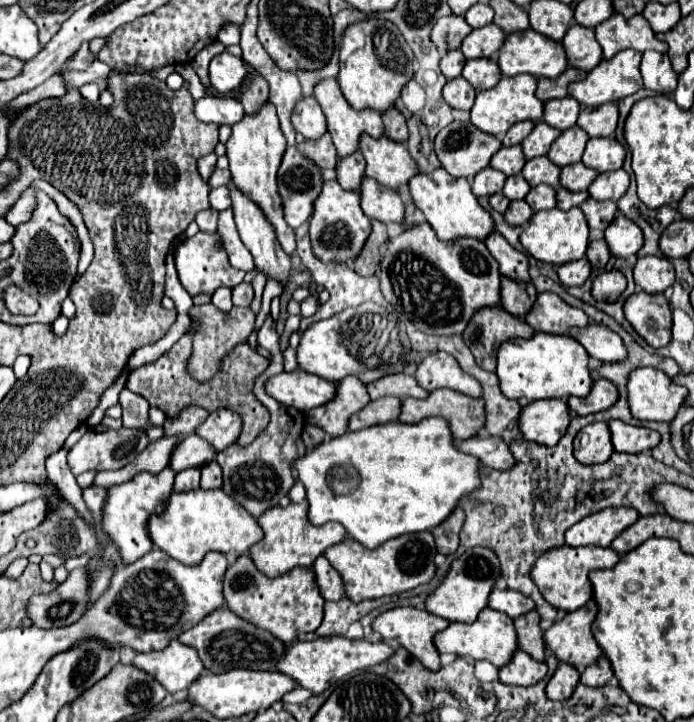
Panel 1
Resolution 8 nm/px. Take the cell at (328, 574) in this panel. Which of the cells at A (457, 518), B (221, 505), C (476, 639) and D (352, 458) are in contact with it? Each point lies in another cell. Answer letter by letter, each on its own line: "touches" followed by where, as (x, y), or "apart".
A: apart
B: apart
C: apart
D: apart

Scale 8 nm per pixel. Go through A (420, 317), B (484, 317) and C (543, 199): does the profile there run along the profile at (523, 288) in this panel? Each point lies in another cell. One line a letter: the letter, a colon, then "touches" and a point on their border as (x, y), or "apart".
A: touches (500, 290)
B: touches (510, 312)
C: apart

